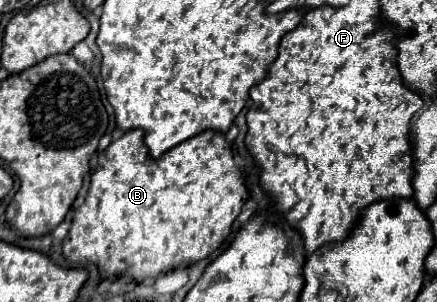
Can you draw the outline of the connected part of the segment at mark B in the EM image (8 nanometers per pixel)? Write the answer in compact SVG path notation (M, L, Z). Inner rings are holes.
M128 130L124 132L118 140L114 140L104 152L98 154L98 166L92 174L92 182L90 182L90 190L88 196L84 200L84 204L76 210L76 216L72 220L72 228L64 240L64 256L70 262L78 262L78 264L86 264L86 262L94 262L102 274L102 278L112 278L112 276L132 276L134 280L152 280L158 278L160 272L168 272L174 270L178 266L190 266L206 256L210 256L230 234L230 226L232 222L238 218L238 214L242 212L242 206L248 200L248 190L246 184L242 180L242 172L238 170L236 162L234 162L234 154L232 154L232 144L226 142L226 134L224 132L216 132L216 130L204 130L188 140L184 140L182 144L170 148L168 152L164 152L160 158L152 158L146 152L146 144L144 144L144 130Z

